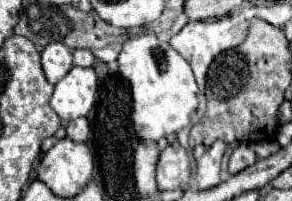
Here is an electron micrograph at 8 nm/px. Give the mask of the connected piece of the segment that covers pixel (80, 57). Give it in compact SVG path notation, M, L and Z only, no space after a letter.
M77 49L77 51L73 53L73 65L77 65L77 67L91 67L93 61L95 61L95 57L93 57L93 53L87 51L87 49Z

